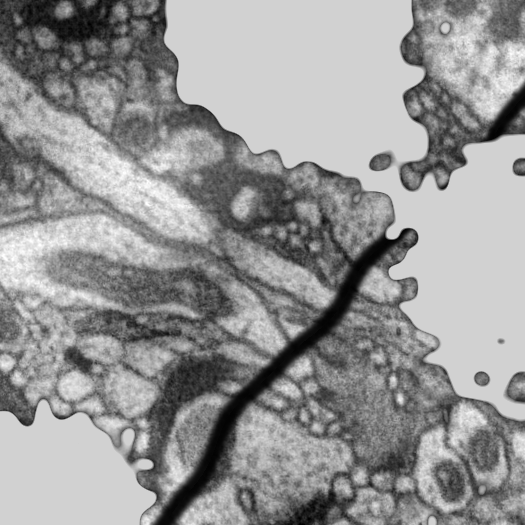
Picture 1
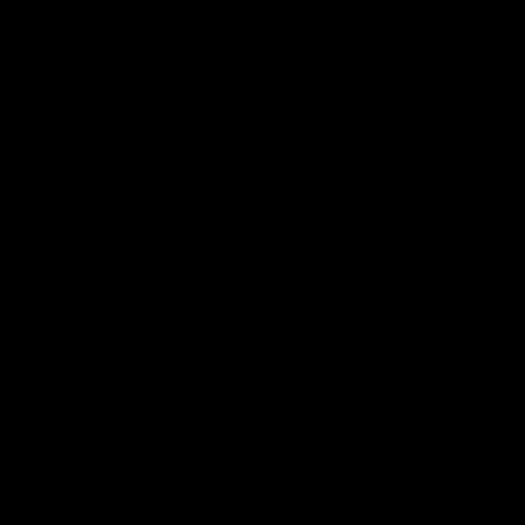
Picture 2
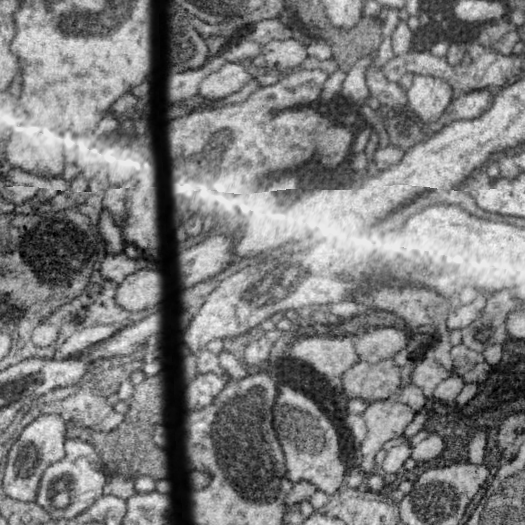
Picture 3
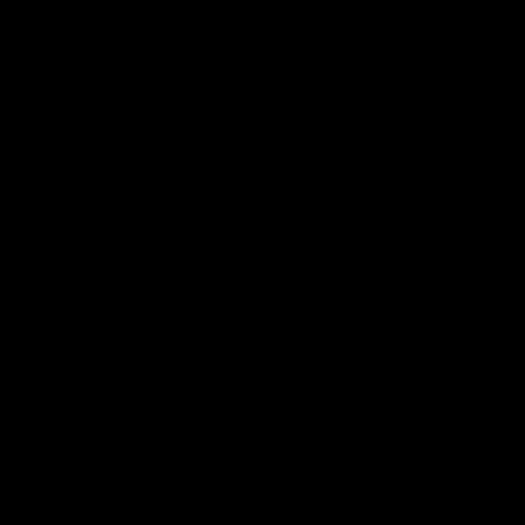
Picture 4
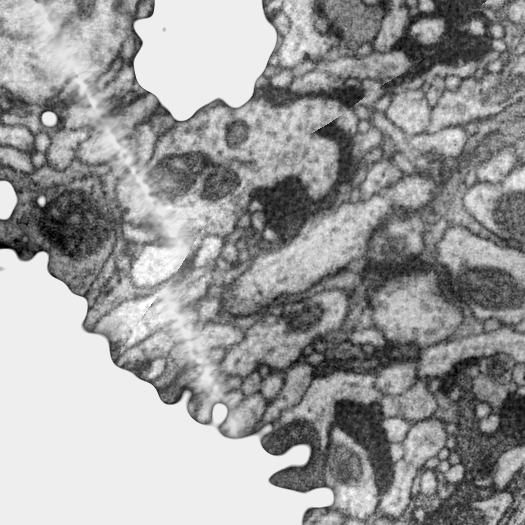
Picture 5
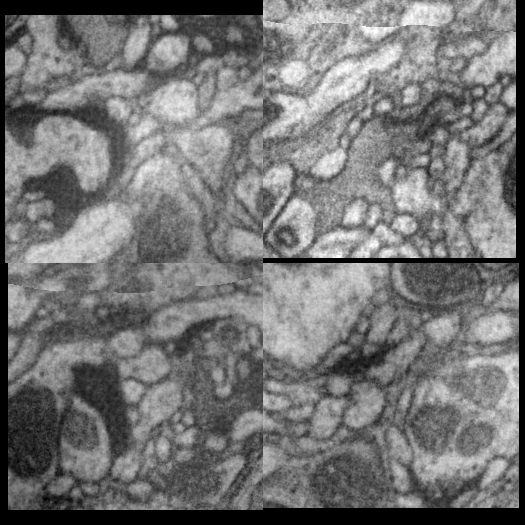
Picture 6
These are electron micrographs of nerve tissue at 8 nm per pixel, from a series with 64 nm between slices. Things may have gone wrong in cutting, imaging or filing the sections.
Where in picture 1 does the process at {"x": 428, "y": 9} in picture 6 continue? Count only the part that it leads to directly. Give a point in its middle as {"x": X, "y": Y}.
{"x": 380, "y": 286}

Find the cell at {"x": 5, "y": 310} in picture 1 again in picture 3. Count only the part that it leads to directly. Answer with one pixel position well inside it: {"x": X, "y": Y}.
{"x": 484, "y": 331}

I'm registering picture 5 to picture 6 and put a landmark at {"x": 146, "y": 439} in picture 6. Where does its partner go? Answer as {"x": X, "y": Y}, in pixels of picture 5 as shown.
{"x": 412, "y": 477}

